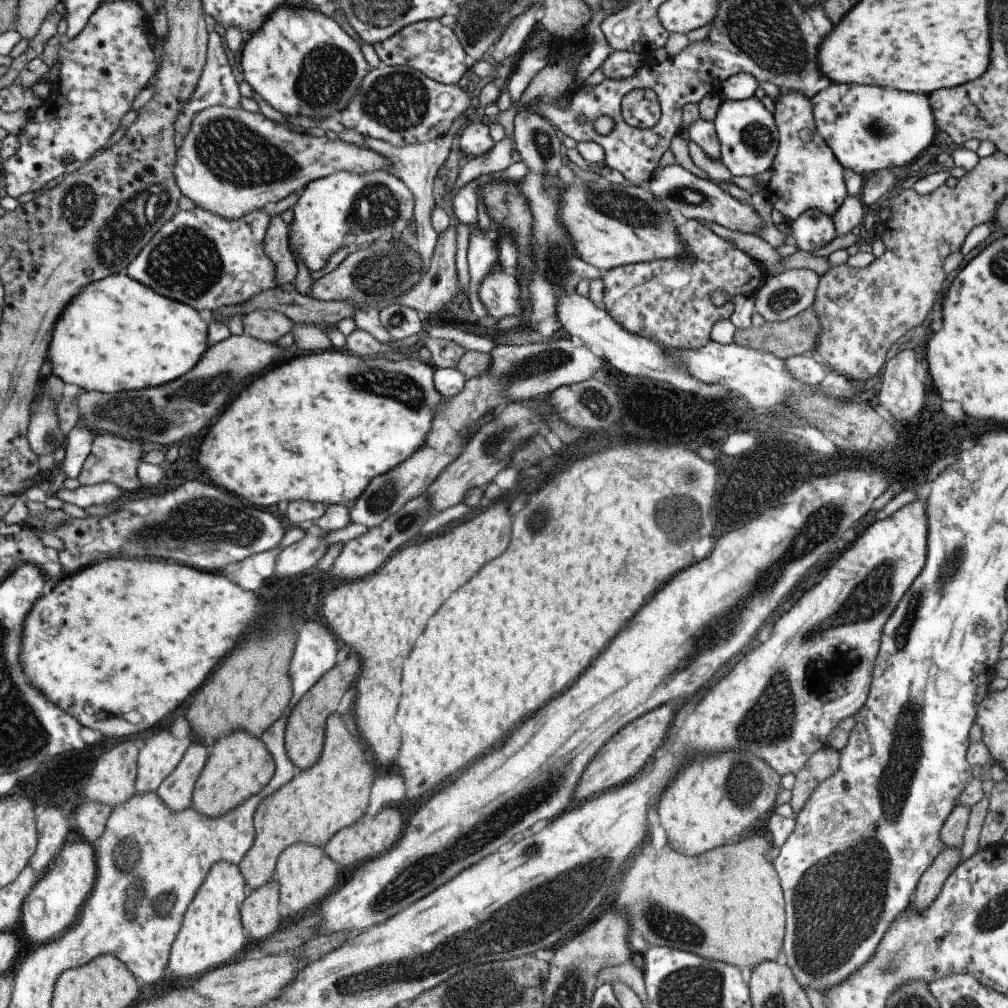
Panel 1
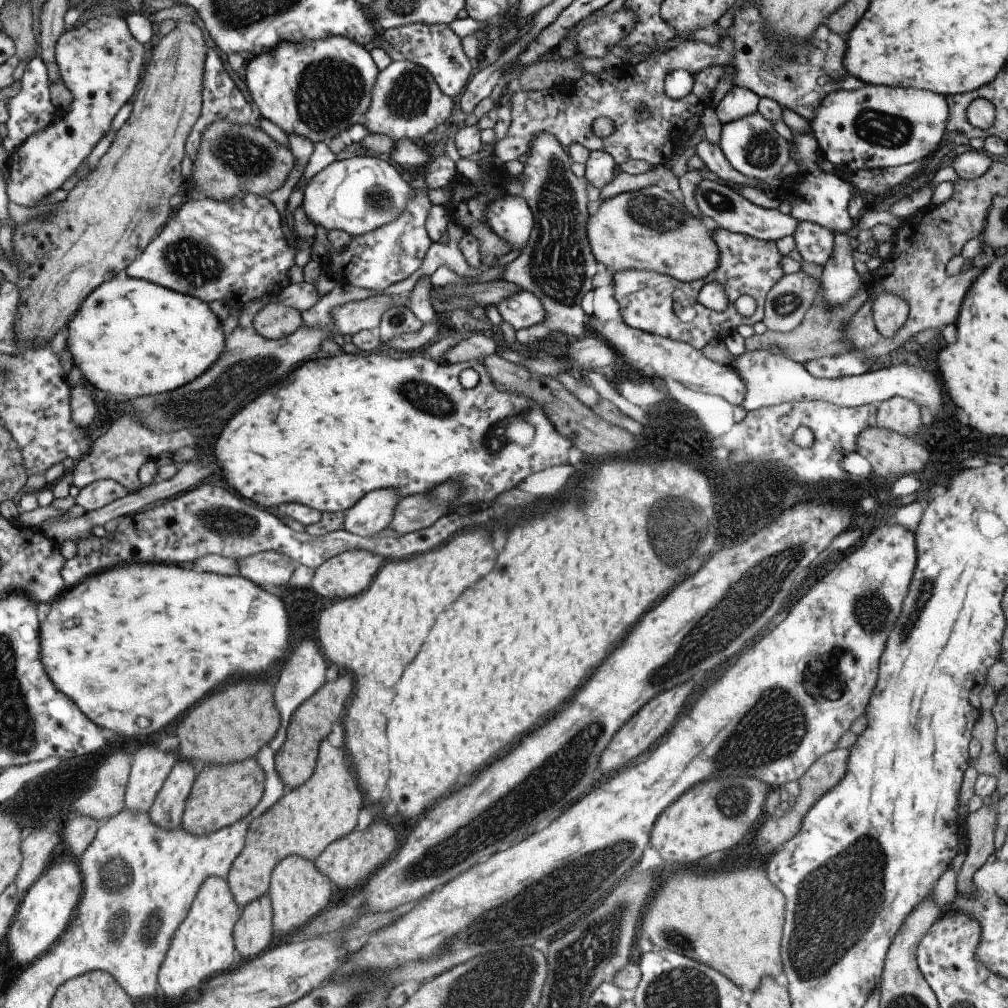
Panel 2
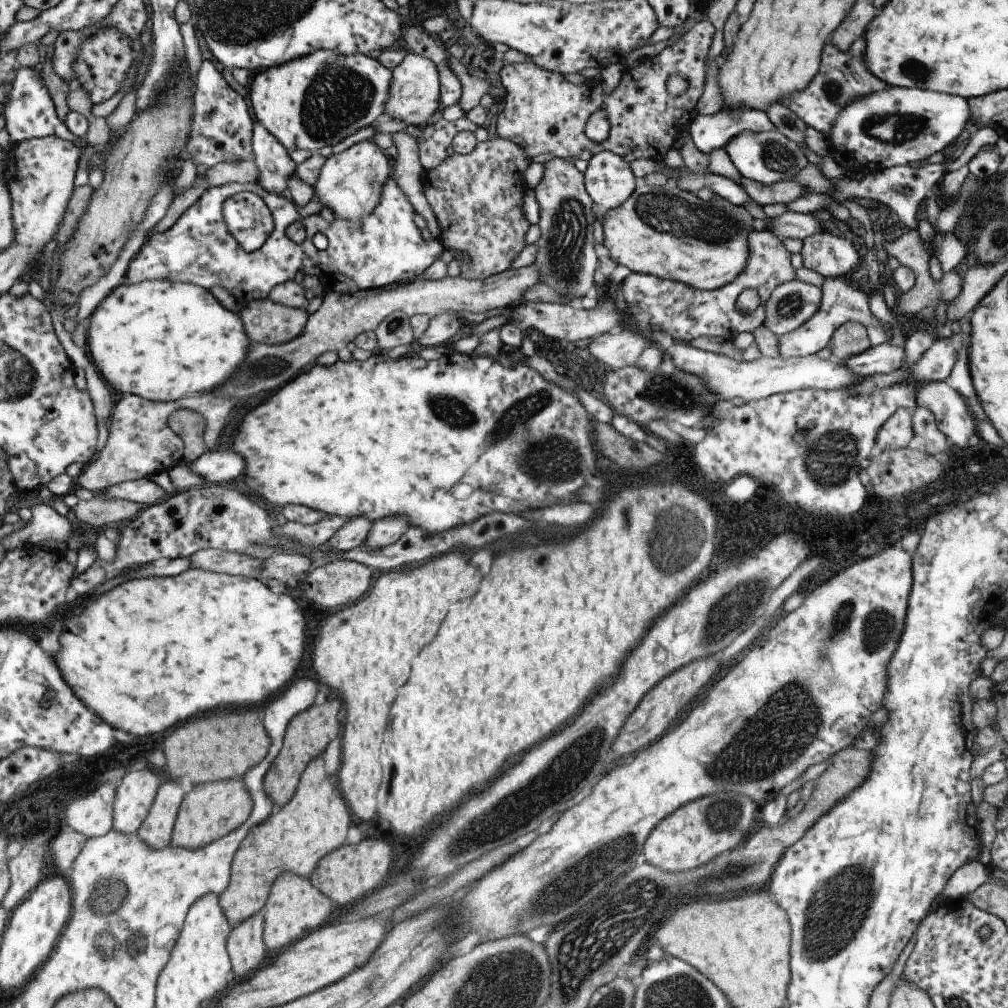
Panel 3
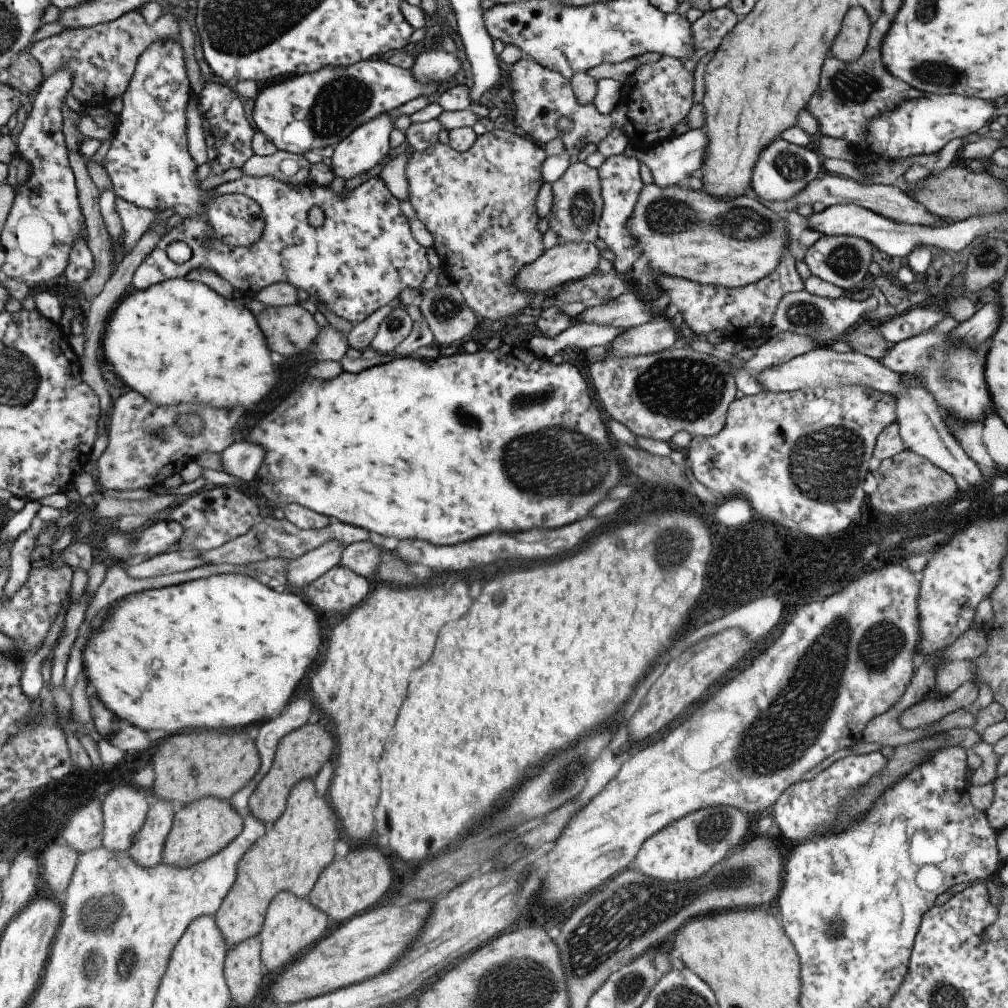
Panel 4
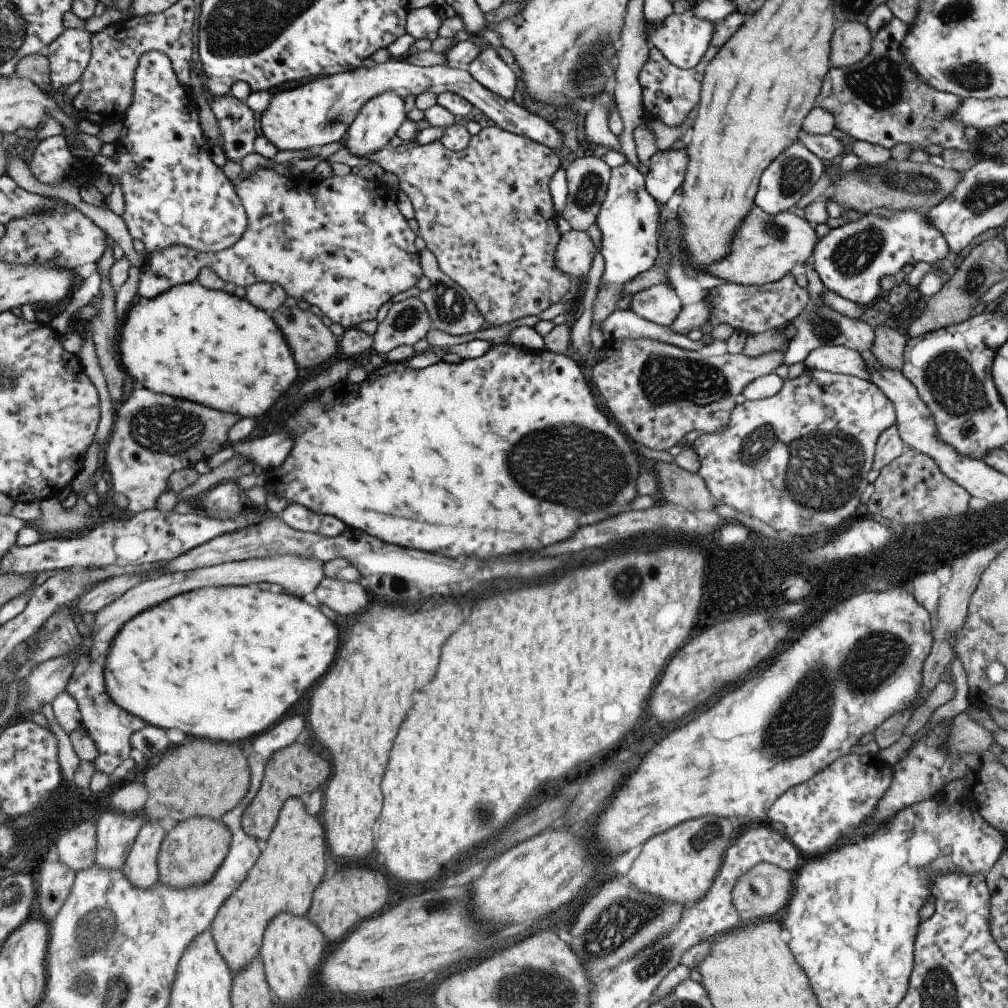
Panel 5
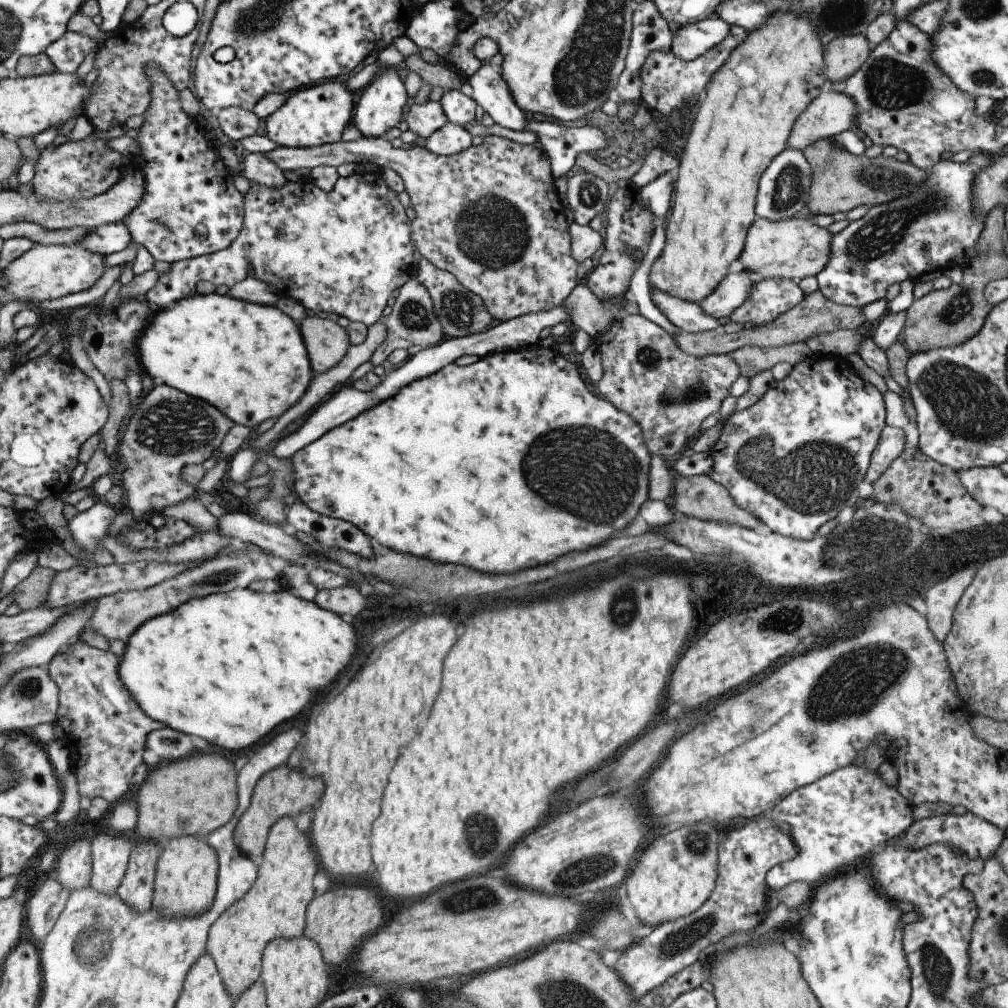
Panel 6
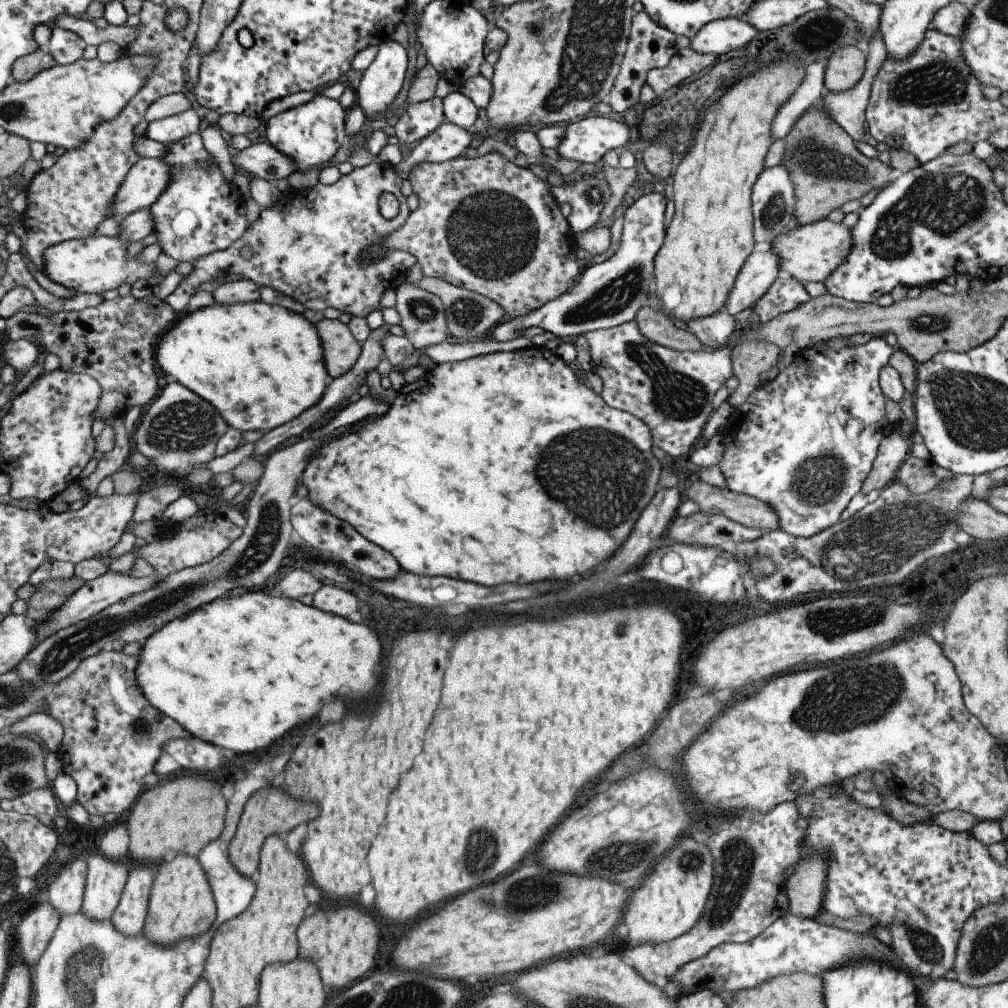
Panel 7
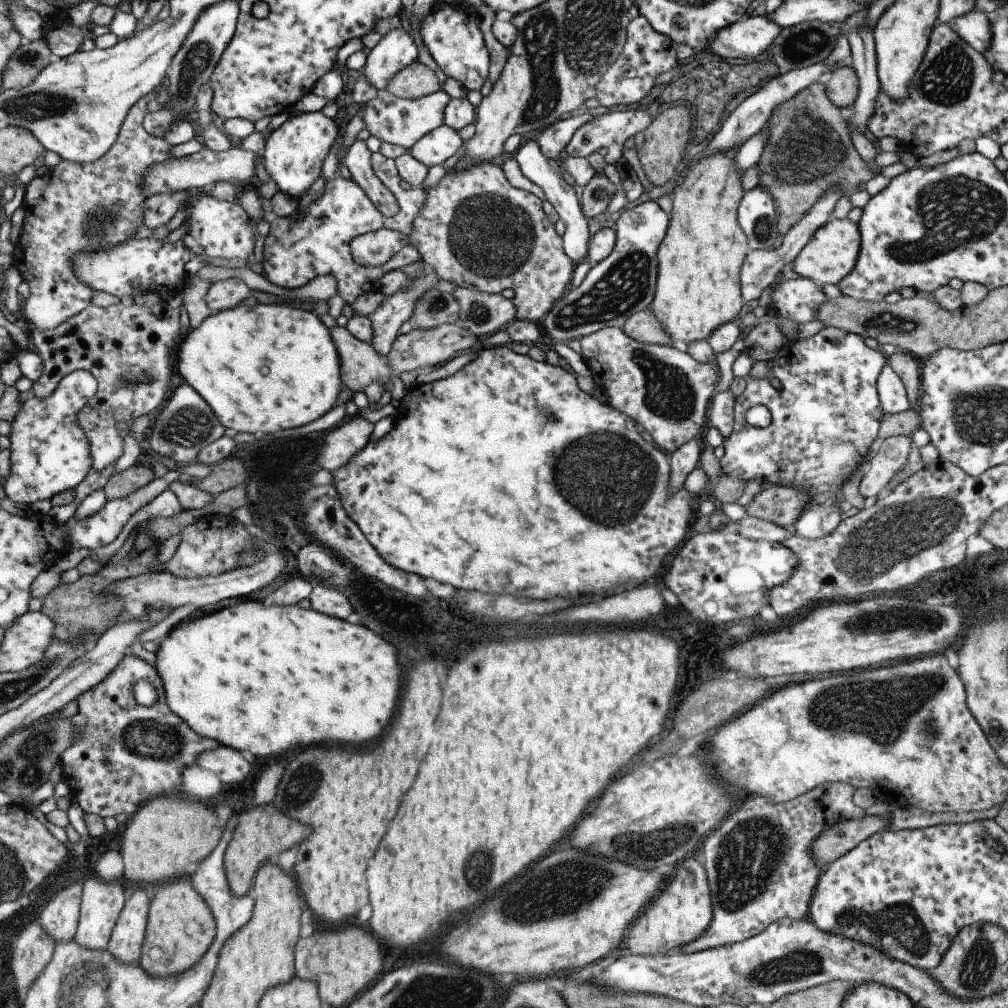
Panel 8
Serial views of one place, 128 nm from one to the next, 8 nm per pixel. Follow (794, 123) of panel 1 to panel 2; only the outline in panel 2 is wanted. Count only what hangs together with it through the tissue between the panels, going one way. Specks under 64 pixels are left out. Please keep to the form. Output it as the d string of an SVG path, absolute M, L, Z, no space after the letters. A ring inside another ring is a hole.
M793 132L796 138L796 144L789 144L791 158L800 161L798 172L793 174L789 180L781 182L781 192L775 193L777 197L788 200L792 205L790 215L800 222L812 222L820 227L830 230L830 232L841 233L851 236L854 220L847 213L847 206L854 196L858 195L856 188L844 181L841 172L836 174L830 173L830 170L822 170L817 159L822 152L819 148L817 139L814 134L802 135Z

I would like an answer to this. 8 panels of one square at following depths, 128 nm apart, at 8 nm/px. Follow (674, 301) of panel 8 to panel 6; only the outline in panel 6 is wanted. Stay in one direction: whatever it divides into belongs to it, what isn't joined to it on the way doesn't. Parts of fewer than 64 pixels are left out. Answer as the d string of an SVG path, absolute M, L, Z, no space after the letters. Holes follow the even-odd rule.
M782 14L780 18L770 18L760 30L756 30L754 34L748 36L748 40L738 46L734 50L734 54L730 54L728 62L724 64L724 68L714 76L714 82L706 88L706 96L701 97L700 106L698 106L698 114L694 117L692 129L688 134L688 141L684 150L682 151L681 163L677 170L677 178L675 180L675 193L673 194L673 207L672 214L670 214L670 220L667 227L666 244L659 257L652 264L649 273L649 282L658 290L666 292L666 294L672 294L680 300L688 300L691 302L700 303L704 298L708 298L714 288L718 288L718 284L724 280L726 272L730 268L730 265L738 259L741 254L747 236L747 232L752 226L752 223L758 218L755 212L755 198L757 195L757 188L759 180L764 170L768 168L770 162L774 160L783 150L786 150L786 142L788 142L788 134L798 118L798 114L810 106L810 102L814 102L820 92L822 92L825 86L826 74L824 74L824 60L822 60L822 48L820 48L820 42L818 42L818 34L816 30L810 26L810 22L806 18L798 18L794 14Z

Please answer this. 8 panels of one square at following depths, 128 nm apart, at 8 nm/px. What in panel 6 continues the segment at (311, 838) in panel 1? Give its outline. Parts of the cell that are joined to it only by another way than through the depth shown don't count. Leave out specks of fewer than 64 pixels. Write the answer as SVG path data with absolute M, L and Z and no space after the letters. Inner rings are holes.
M282 816L270 829L262 856L262 864L250 890L234 902L228 910L220 914L220 918L209 928L207 938L208 954L214 958L218 974L226 986L226 990L236 1000L238 996L261 978L262 954L268 942L276 938L298 938L302 936L306 926L306 911L314 898L313 880L320 870L315 849L312 847L308 832L299 831L296 818Z

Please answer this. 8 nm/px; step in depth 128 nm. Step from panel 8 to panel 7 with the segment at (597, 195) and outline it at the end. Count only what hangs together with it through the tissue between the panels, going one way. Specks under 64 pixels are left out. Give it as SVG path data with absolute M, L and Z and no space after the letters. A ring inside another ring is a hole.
M599 176L571 178L564 186L552 186L546 181L552 197L558 204L568 202L572 212L567 216L572 233L579 234L592 228L600 218L600 212L610 201L610 186Z

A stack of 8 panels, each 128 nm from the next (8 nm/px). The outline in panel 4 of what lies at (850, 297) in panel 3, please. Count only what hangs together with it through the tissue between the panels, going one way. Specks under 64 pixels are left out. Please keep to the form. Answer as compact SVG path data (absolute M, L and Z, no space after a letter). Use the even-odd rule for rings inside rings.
M914 307L885 324L879 322L872 324L879 328L888 343L894 345L930 331L932 327L943 322L947 317L951 317L951 314L944 309L924 310L924 308ZM781 333L771 336L766 342L758 347L756 354L742 364L751 377L758 377L768 368L782 365L799 355L808 353L817 345L807 337L793 333Z

